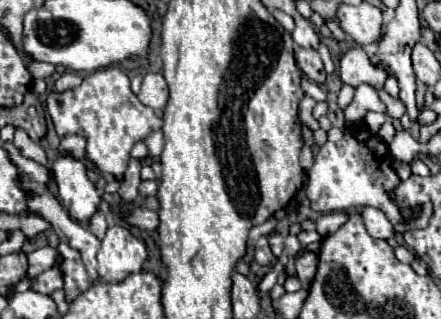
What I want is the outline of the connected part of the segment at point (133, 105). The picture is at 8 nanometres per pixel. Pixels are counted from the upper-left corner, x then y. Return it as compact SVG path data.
M119 67L99 69L87 75L75 89L63 93L51 91L47 97L47 111L57 135L83 135L87 139L85 157L93 161L101 173L111 173L117 181L123 177L129 165L133 145L149 137L149 133L155 129L163 127L163 119L159 119L151 107L143 105L135 97L129 77Z

